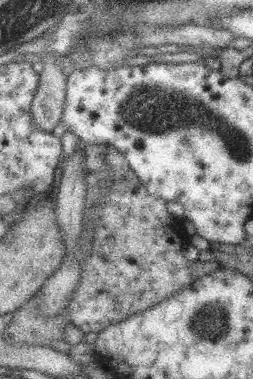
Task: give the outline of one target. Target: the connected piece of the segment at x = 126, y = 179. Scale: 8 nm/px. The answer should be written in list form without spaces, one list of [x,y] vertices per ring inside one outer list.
[[[86,143],[84,148],[84,216],[81,231],[94,231],[93,244],[88,258],[82,262],[80,280],[67,304],[71,324],[83,333],[100,332],[104,327],[140,313],[148,307],[187,287],[194,279],[214,272],[214,265],[200,261],[186,260],[182,248],[188,242],[181,220],[169,214],[165,200],[153,197],[130,170],[124,155],[116,148]]]

